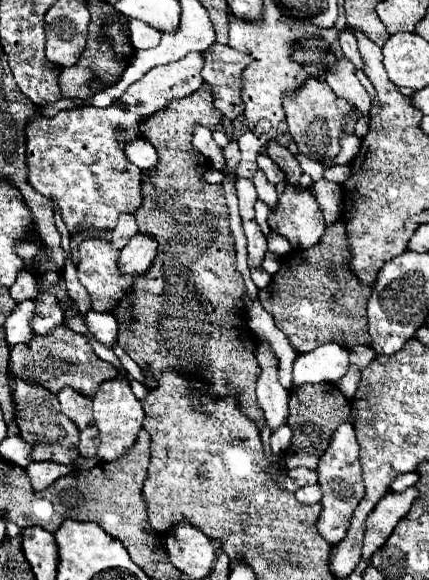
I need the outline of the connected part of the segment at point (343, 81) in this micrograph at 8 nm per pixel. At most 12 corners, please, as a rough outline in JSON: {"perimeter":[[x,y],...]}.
{"perimeter":[[349,59],[335,61],[325,81],[362,117],[354,134],[369,131],[371,99]]}

